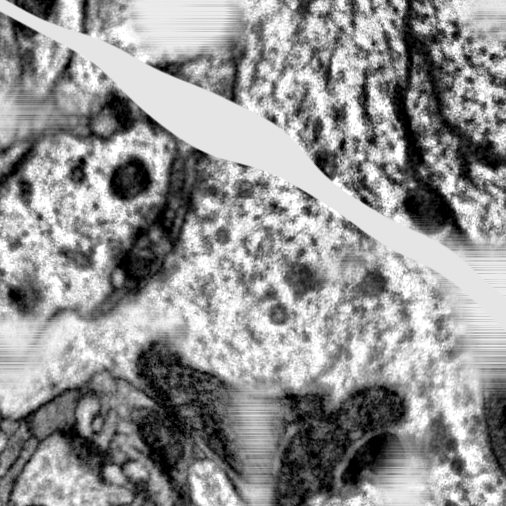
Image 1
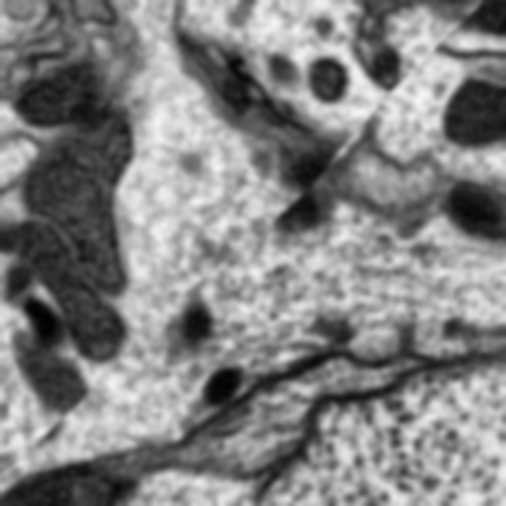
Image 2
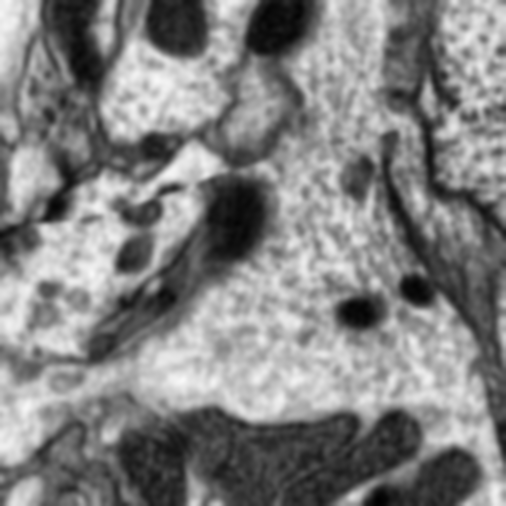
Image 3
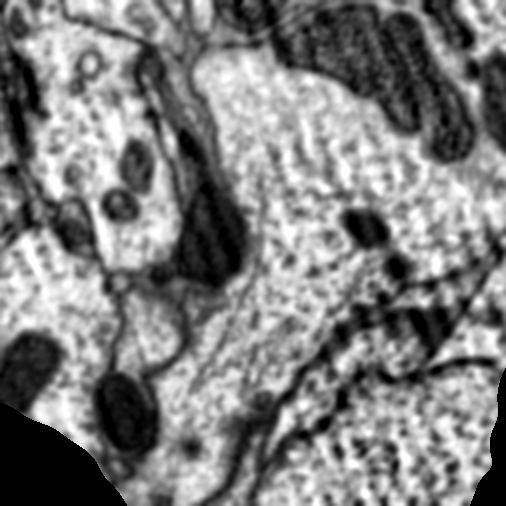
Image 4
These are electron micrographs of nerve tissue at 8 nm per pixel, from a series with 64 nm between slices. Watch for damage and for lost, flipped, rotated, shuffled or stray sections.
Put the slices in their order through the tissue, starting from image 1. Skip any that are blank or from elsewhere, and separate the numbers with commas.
1, 2, 3, 4

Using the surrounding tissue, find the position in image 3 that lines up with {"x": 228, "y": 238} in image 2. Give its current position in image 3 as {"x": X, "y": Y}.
{"x": 299, "y": 310}

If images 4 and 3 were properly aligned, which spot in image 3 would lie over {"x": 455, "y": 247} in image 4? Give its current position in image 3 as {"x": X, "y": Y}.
{"x": 453, "y": 338}

